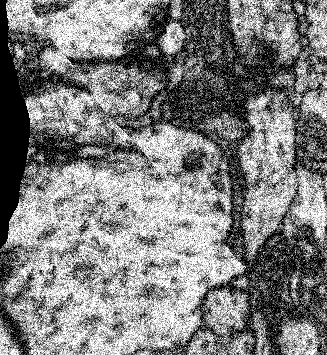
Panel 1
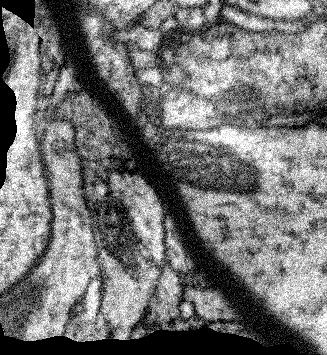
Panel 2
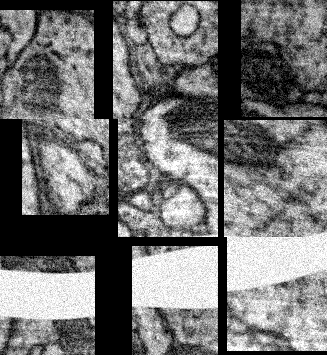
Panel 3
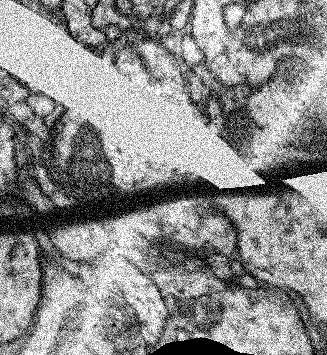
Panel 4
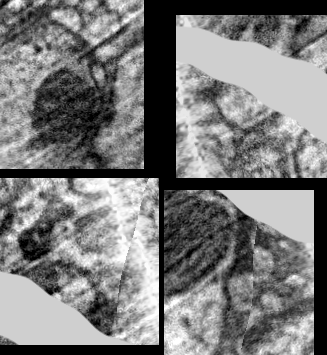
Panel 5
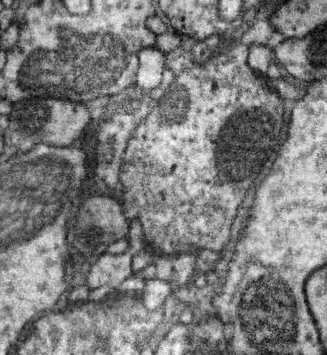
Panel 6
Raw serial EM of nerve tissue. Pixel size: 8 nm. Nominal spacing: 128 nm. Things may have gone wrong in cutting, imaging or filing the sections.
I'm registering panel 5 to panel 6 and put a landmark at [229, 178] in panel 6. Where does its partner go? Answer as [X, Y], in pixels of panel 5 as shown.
[44, 142]

